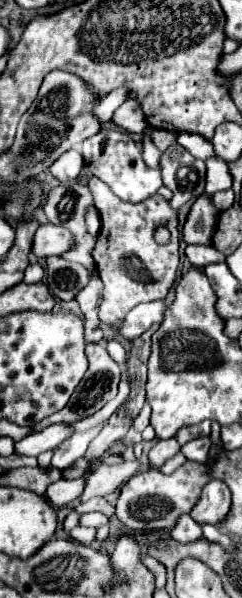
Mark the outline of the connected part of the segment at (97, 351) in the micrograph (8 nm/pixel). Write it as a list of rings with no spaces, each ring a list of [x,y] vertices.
[[[87,344],[85,348],[85,356],[87,356],[87,362],[89,362],[89,368],[85,372],[85,376],[81,378],[81,384],[75,388],[71,400],[67,402],[67,406],[51,416],[47,416],[45,420],[41,420],[39,424],[45,426],[51,426],[51,424],[61,424],[61,422],[77,422],[77,420],[83,420],[91,414],[95,414],[97,410],[101,410],[111,398],[117,396],[117,386],[119,386],[119,380],[121,380],[121,368],[119,364],[107,354],[105,346],[103,344]]]

